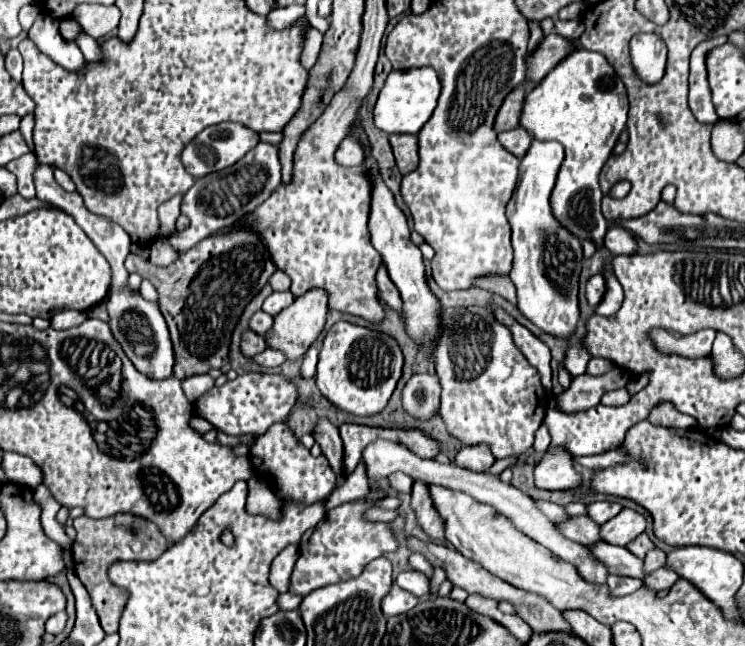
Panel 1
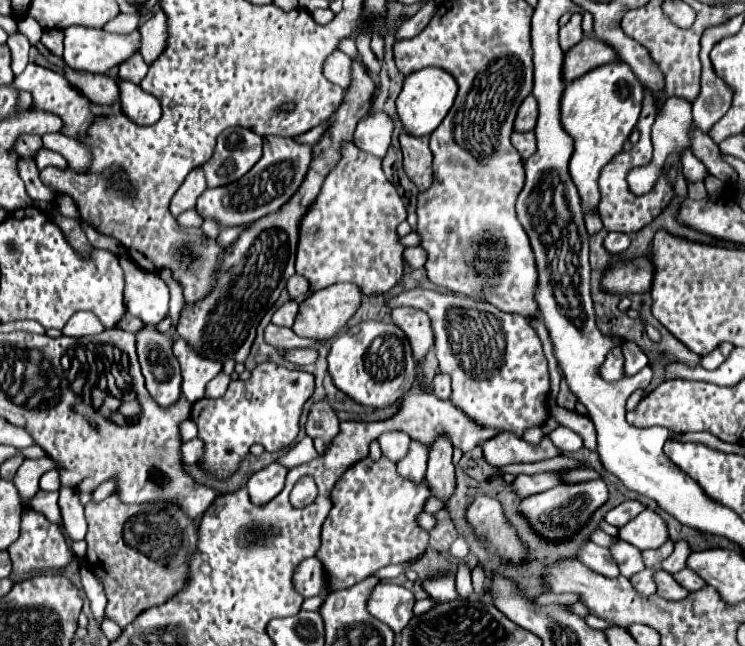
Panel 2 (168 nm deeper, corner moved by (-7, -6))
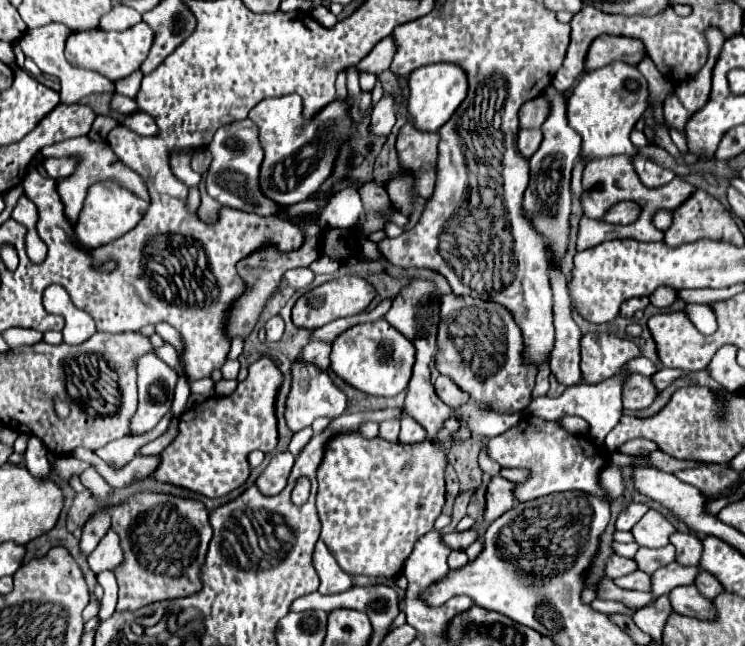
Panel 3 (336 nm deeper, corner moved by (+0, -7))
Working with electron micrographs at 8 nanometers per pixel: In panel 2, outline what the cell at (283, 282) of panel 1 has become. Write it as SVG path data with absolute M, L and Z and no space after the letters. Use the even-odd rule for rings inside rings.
M293 274L293 276L287 280L287 292L289 292L291 298L299 298L299 296L303 296L303 294L307 292L307 288L309 288L309 284L307 284L307 280L305 280L303 276Z

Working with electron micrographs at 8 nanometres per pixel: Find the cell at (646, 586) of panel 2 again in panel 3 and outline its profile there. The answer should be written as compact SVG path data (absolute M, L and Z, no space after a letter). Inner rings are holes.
M670 563L664 569L658 569L652 575L652 595L660 597L664 593L670 593L674 587L680 585L692 585L696 575L702 571L700 565L680 565L680 563Z

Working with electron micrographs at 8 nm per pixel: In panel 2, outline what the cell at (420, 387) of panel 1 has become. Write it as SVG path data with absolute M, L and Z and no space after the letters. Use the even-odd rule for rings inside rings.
M437 374L437 376L433 378L433 394L435 394L439 400L449 400L449 394L451 394L451 380L449 380L449 376Z

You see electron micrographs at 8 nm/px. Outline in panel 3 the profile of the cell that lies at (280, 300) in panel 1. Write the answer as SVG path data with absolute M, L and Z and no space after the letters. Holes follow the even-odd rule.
M276 315L266 323L266 341L280 341L282 333L284 333L284 321L280 315Z

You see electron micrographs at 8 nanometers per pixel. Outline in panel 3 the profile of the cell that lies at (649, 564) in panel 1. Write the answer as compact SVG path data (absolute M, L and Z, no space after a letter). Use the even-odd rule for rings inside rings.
M674 533L670 543L676 547L676 561L682 565L696 565L702 557L702 541L694 533Z

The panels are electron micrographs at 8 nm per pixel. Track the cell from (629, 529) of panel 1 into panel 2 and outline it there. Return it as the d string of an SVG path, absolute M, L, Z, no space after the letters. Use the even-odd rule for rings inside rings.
M643 510L629 524L619 528L619 538L637 546L639 550L659 548L667 540L667 524L653 510Z

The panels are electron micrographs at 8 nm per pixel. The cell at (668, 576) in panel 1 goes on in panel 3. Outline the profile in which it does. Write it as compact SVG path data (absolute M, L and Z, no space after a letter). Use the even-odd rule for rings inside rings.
M700 571L700 577L696 577L696 587L708 599L714 599L720 593L724 593L724 587L720 585L720 581L716 581L716 577L712 577L708 571Z

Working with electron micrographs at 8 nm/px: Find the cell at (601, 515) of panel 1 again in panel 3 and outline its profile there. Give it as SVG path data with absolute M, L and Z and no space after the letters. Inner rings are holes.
M632 503L632 505L628 505L624 511L622 511L622 515L618 517L618 521L616 521L616 529L618 531L630 531L646 513L648 513L648 503Z

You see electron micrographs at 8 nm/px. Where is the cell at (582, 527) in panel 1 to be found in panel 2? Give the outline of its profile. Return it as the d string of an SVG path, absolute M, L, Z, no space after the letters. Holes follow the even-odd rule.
M617 538L617 540L609 546L609 550L611 550L611 556L613 556L613 560L617 562L617 566L619 566L621 574L623 574L625 578L629 578L629 576L633 576L635 572L641 572L641 570L645 568L645 566L643 566L643 560L641 560L641 552L639 552L635 546L627 544L625 540Z

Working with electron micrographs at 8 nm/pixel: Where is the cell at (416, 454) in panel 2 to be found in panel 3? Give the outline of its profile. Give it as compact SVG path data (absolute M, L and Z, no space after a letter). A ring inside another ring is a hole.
M404 415L402 417L402 431L400 431L400 441L404 441L404 443L416 443L416 441L424 441L424 437L426 437L426 431L424 431L424 427L418 423L418 421L414 421L412 417L408 417L408 415Z

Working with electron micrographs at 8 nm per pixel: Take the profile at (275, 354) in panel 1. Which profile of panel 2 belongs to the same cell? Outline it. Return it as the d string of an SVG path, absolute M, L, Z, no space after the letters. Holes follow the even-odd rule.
M299 348L299 350L287 350L285 360L295 364L295 366L305 366L317 360L317 350L315 348Z

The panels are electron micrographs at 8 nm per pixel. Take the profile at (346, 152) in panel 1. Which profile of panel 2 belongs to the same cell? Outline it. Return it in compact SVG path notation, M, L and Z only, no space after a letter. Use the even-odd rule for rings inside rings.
M369 114L357 124L357 130L353 134L353 142L361 152L373 154L383 158L389 142L391 142L391 132L393 132L393 122L387 114Z

